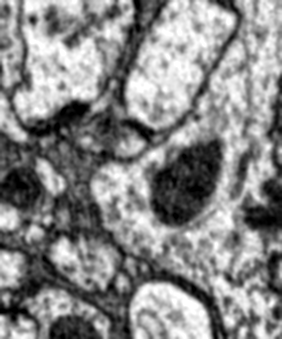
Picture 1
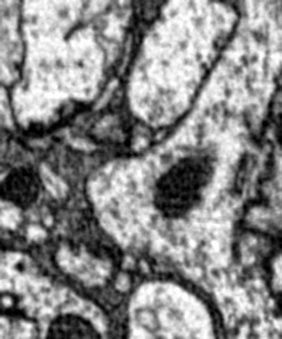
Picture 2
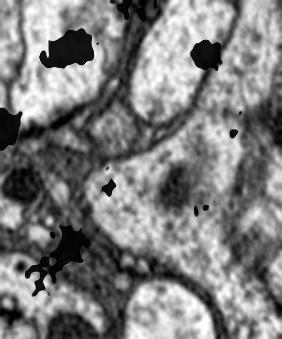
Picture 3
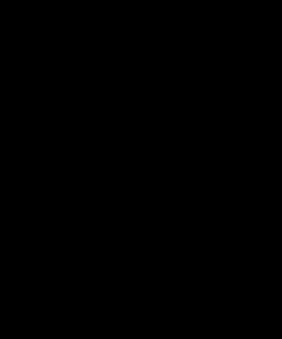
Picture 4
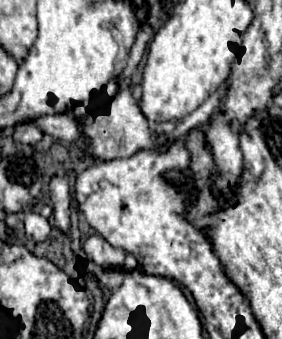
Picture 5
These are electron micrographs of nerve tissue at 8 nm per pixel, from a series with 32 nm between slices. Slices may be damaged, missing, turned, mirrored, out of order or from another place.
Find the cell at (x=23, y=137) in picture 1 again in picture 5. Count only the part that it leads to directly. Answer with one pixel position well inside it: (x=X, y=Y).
(x=1, y=75)

